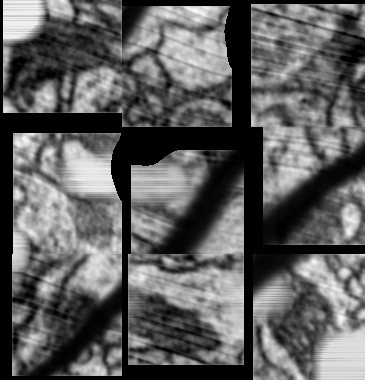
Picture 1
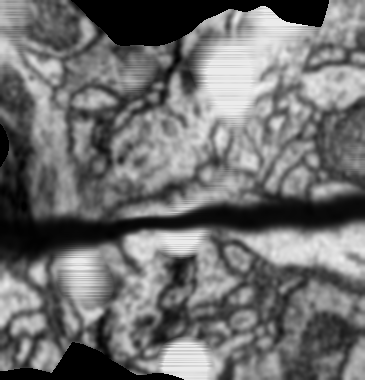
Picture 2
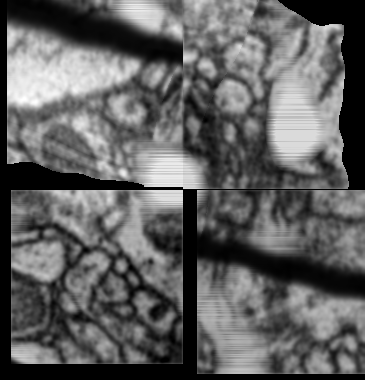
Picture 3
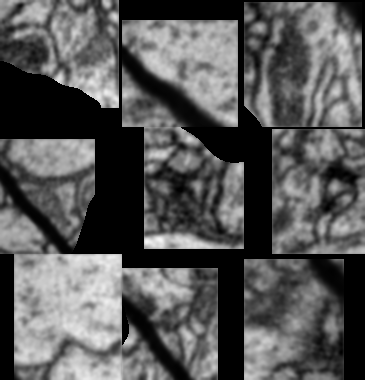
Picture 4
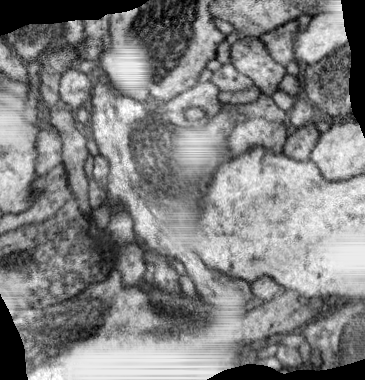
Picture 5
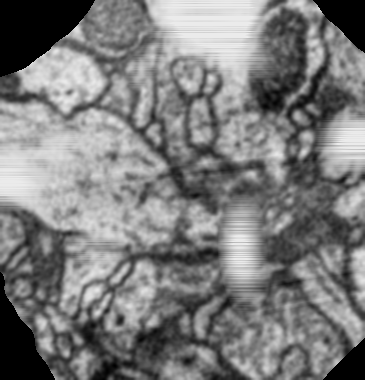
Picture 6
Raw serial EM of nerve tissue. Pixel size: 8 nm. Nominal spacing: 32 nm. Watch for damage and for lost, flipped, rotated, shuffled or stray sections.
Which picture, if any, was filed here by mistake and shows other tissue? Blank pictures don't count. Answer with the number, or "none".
none

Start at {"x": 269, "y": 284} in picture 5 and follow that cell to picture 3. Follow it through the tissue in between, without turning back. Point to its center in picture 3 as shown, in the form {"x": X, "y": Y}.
{"x": 154, "y": 72}

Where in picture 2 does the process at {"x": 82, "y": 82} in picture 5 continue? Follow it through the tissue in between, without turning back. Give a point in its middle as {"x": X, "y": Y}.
{"x": 95, "y": 99}

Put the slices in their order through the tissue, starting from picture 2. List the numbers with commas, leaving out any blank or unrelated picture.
2, 4, 6, 3, 1, 5

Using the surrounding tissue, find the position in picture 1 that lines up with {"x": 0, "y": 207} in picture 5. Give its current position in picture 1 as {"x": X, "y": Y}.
{"x": 262, "y": 116}

